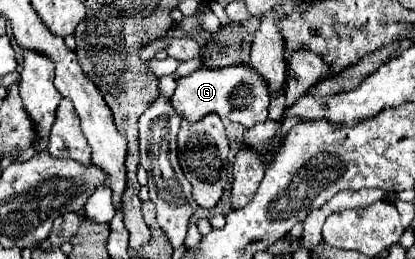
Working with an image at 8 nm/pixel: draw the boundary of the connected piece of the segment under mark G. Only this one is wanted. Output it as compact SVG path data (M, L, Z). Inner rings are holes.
M248 65L224 67L224 71L198 69L188 77L178 79L178 87L170 101L174 111L190 123L200 121L210 113L218 113L220 117L242 123L244 127L254 127L256 123L264 123L268 119L270 91L266 91L266 83L262 83L262 79L258 79L258 73Z

